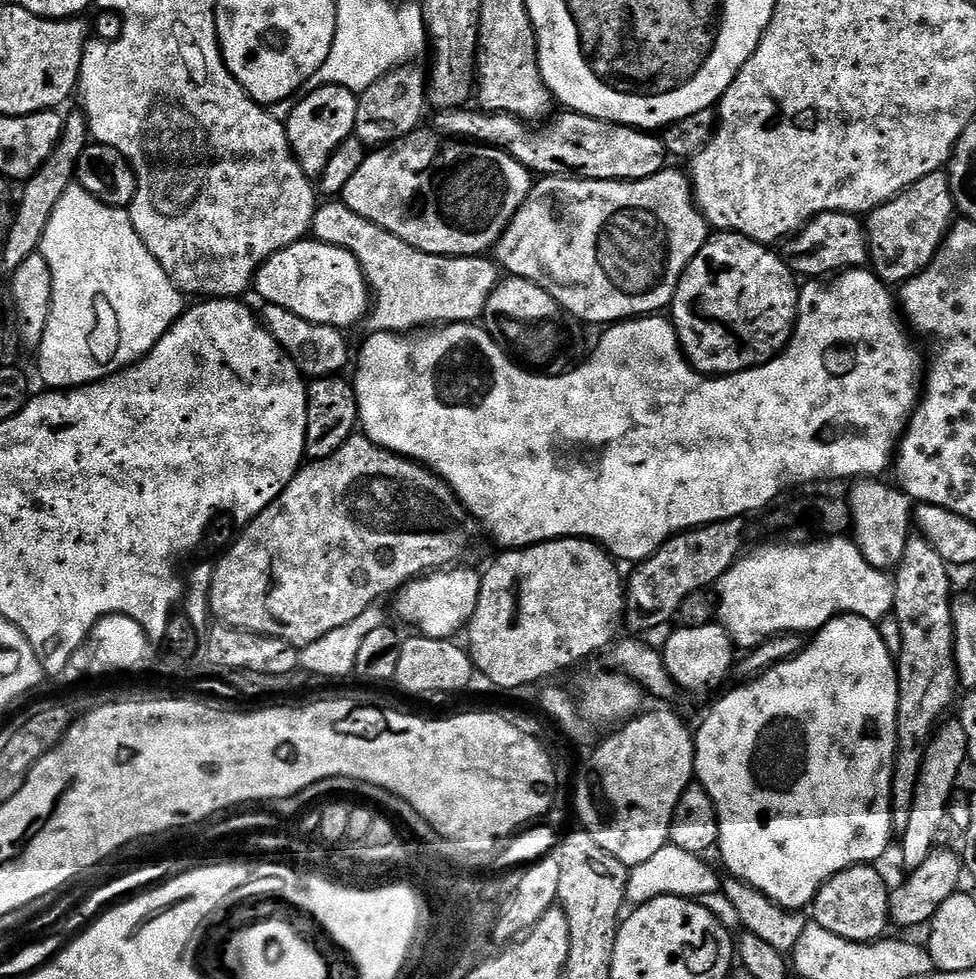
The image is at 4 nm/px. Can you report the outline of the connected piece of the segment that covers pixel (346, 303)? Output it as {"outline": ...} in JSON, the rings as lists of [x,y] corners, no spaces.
{"outline":[[[315,238],[302,239],[265,260],[256,271],[254,292],[255,290],[264,304],[282,306],[282,310],[290,310],[290,314],[298,314],[298,318],[306,318],[306,322],[325,324],[341,330],[348,330],[351,324],[356,324],[359,320],[361,323],[370,311],[368,280],[350,250],[324,244]]]}

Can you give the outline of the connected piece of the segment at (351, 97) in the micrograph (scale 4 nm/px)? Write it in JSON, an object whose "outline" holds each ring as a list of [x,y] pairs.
{"outline":[[[338,86],[319,88],[308,92],[305,97],[305,100],[289,114],[286,127],[288,141],[297,162],[309,178],[316,178],[323,172],[333,150],[353,135],[359,102],[357,93]]]}

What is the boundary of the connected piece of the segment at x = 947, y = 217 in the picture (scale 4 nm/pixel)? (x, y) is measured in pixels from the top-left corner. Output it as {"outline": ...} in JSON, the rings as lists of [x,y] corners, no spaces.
{"outline":[[[941,170],[911,184],[900,195],[878,206],[866,216],[871,271],[889,286],[914,278],[934,258],[957,215],[947,171]]]}

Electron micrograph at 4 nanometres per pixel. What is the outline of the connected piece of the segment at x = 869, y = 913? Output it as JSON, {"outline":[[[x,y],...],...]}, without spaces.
{"outline":[[[855,864],[830,878],[818,890],[810,905],[811,919],[822,930],[830,930],[830,934],[838,934],[838,938],[846,938],[850,942],[870,944],[885,935],[890,928],[888,915],[888,898],[890,884],[884,881],[879,867],[871,864]]]}

